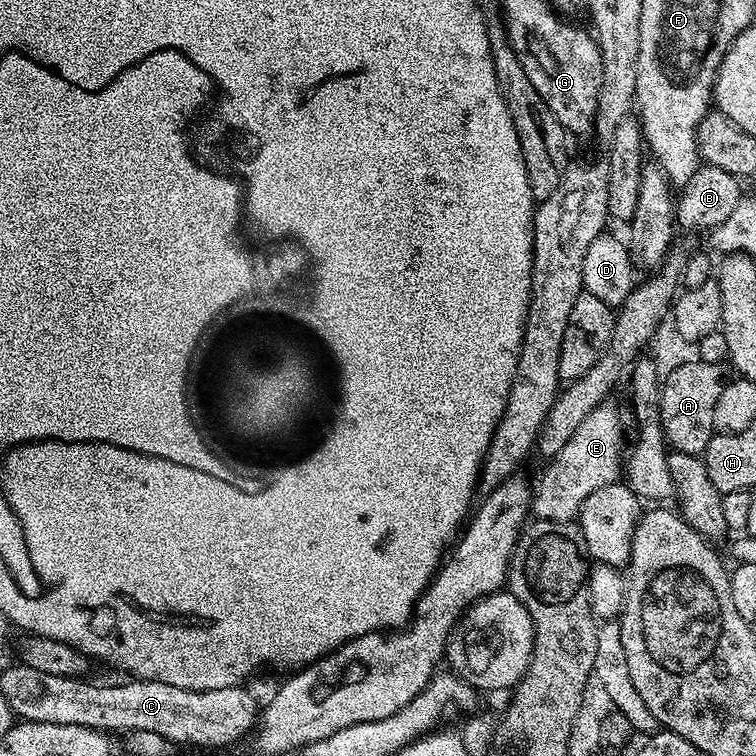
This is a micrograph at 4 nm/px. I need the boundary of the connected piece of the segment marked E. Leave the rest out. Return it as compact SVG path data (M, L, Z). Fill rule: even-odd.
M612 402L600 404L579 423L562 450L544 465L540 481L535 481L530 512L535 519L554 522L572 522L580 515L580 507L594 490L617 483L622 476L622 465L626 460L624 424L620 412Z

